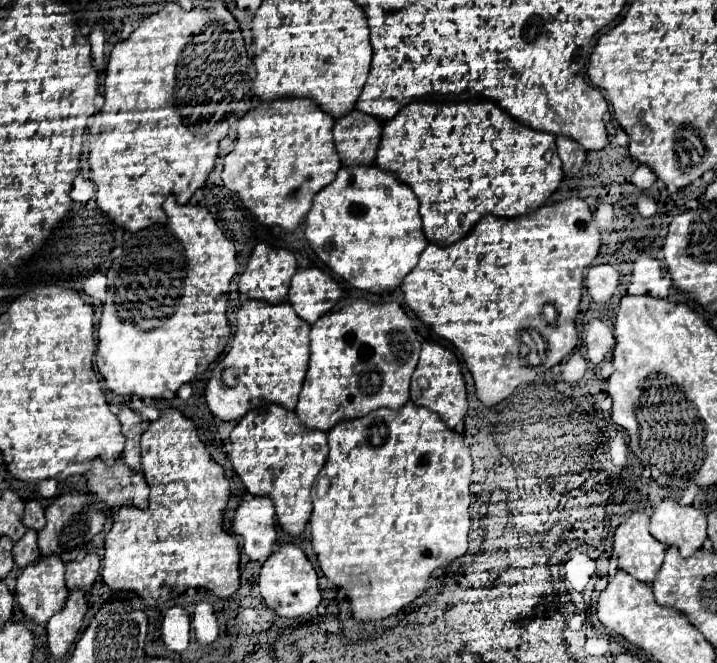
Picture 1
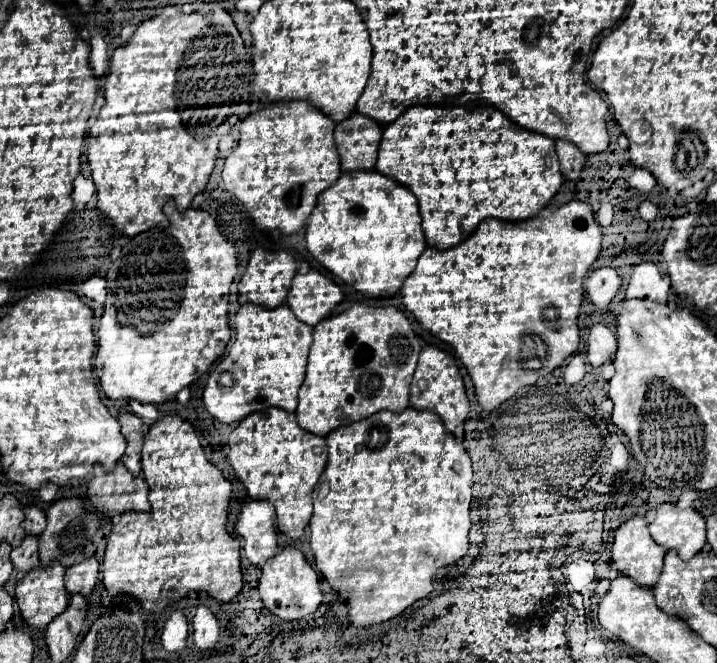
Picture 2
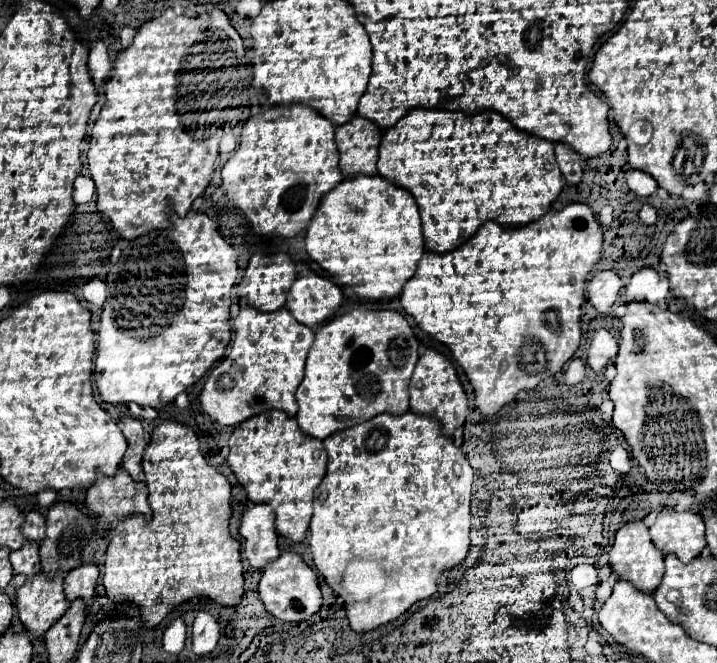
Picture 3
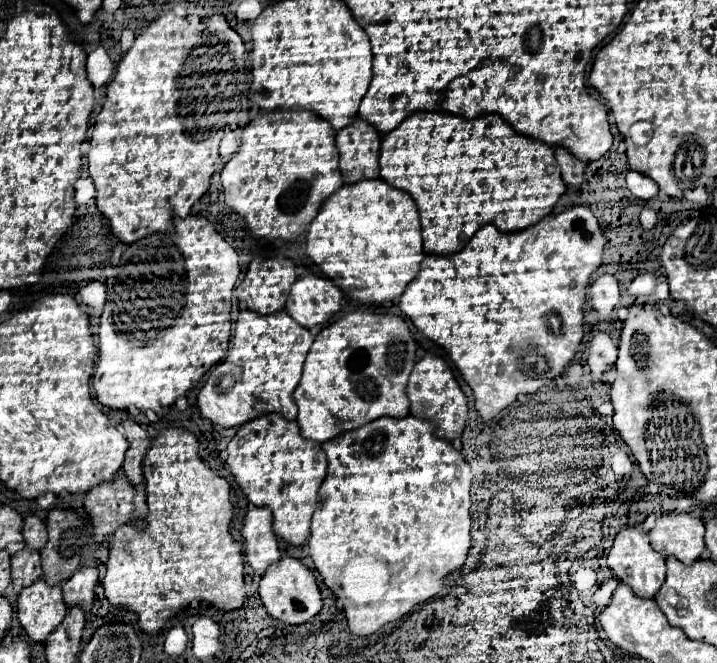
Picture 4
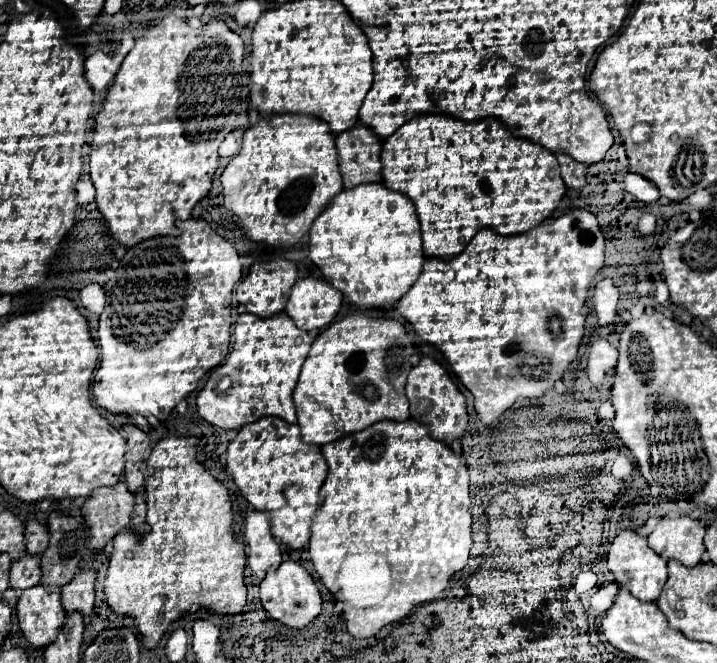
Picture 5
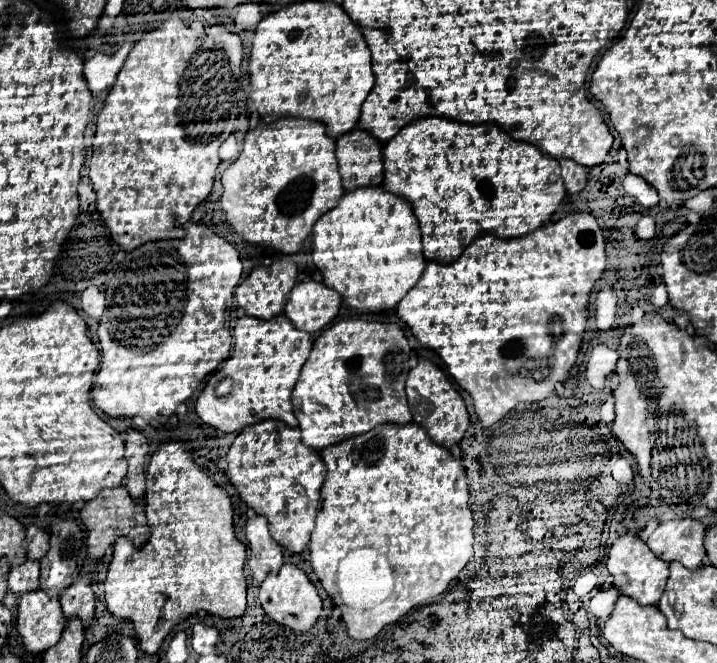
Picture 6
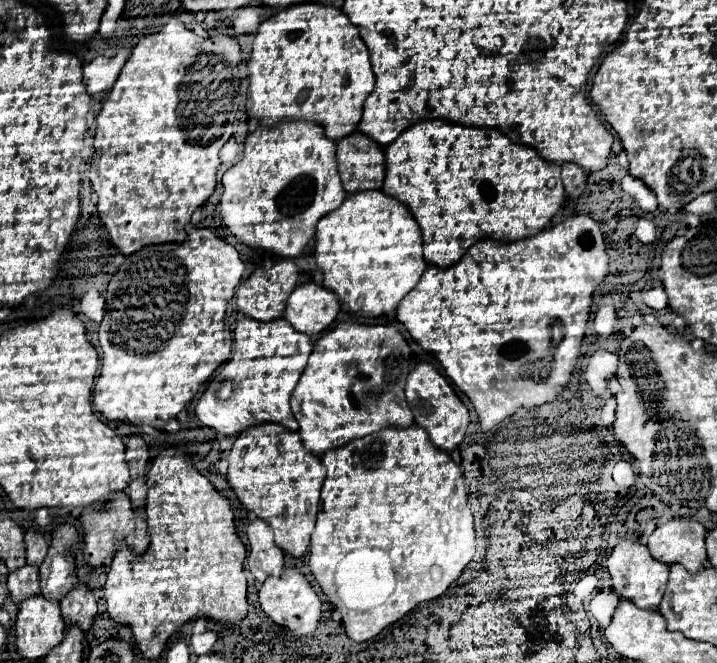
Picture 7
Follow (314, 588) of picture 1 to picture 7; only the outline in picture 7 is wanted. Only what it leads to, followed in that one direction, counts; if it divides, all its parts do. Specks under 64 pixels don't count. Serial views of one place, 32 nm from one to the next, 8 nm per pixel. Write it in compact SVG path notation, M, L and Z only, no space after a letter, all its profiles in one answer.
M286 566L278 578L276 576L266 578L258 596L260 596L262 610L266 612L266 616L272 622L286 626L296 636L308 636L316 630L316 624L318 624L320 612L322 612L322 602L320 602L318 594L314 592L314 588L310 586L310 582L306 580L306 576L300 570L296 570L294 566Z

